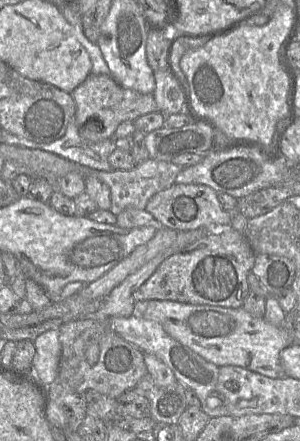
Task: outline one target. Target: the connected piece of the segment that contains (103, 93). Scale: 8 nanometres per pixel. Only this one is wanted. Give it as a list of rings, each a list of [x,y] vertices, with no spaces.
[[[91,74],[71,93],[75,105],[75,123],[80,137],[87,142],[97,143],[112,138],[117,127],[124,121],[134,121],[150,112],[158,112],[153,94],[142,94],[125,88],[111,75]]]

